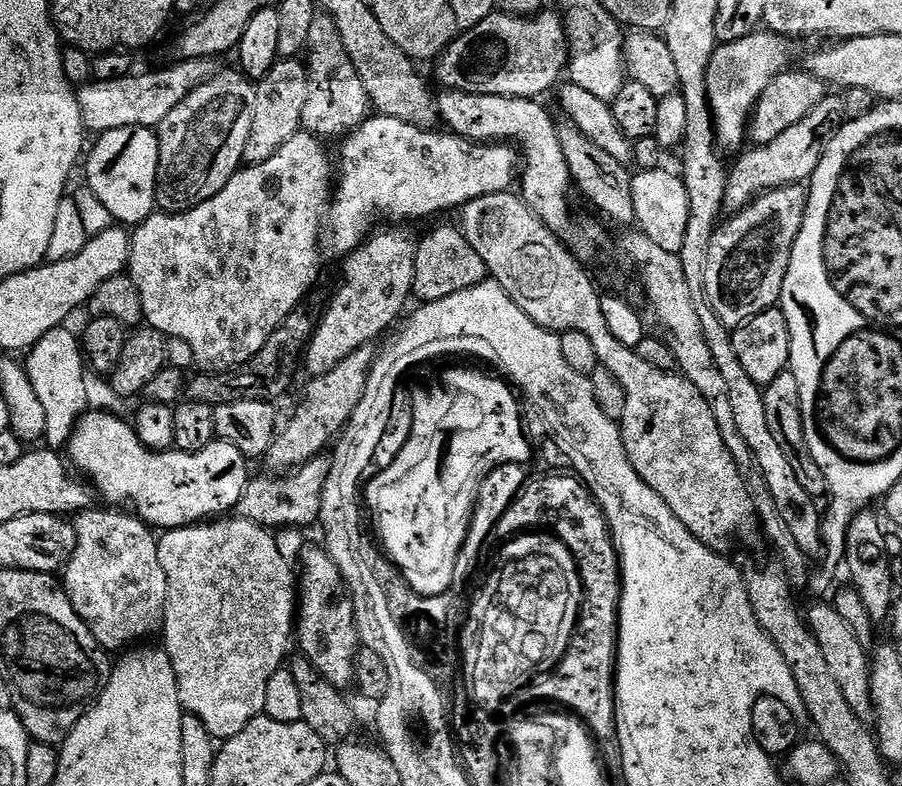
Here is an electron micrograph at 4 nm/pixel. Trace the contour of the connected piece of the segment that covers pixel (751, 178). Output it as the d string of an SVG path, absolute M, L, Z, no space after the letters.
M825 95L822 103L814 106L814 110L810 110L810 114L802 118L802 122L797 122L796 125L790 126L790 130L778 134L774 142L749 147L735 157L736 165L728 168L726 198L724 199L725 213L741 212L756 197L763 196L772 188L811 181L814 170L824 153L824 147L835 136L836 129L845 123L844 100L840 96L843 95Z

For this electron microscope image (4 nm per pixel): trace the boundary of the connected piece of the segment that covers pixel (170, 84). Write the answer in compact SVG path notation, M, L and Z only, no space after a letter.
M211 57L176 62L176 65L148 72L135 73L124 79L94 80L91 84L81 85L77 91L79 109L85 129L93 135L100 135L123 126L140 125L143 128L158 128L166 115L178 106L187 94L198 85L204 84L218 71Z

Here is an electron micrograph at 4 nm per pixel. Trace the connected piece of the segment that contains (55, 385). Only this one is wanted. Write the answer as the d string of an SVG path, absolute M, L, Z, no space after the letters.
M61 326L50 330L27 353L26 369L30 382L39 402L42 402L43 412L46 414L46 430L43 443L49 449L60 450L72 439L76 423L80 417L89 411L86 400L85 379L86 357L82 351L81 341L68 326Z

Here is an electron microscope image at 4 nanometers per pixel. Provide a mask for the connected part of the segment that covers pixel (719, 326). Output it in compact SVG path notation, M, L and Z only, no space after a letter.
M701 310L698 318L702 321L702 330L706 334L706 342L710 342L710 352L714 354L718 374L722 374L723 380L726 381L730 406L734 410L736 432L739 433L746 442L746 446L751 450L755 467L758 469L759 475L763 476L765 486L770 490L770 498L774 498L774 506L778 510L778 514L782 514L782 522L786 522L786 530L790 530L790 534L794 534L794 542L798 542L798 546L801 547L804 554L809 556L809 559L819 559L824 552L824 540L820 537L822 508L821 505L820 508L816 505L819 504L817 497L806 494L802 482L798 482L798 474L794 474L794 466L790 466L790 458L786 458L786 453L782 451L782 446L778 446L774 434L770 431L770 425L766 423L766 402L761 385L753 382L750 374L746 374L746 370L742 370L742 362L738 362L738 354L734 354L732 332L724 325L722 318L718 318L718 314L714 314L711 310Z

